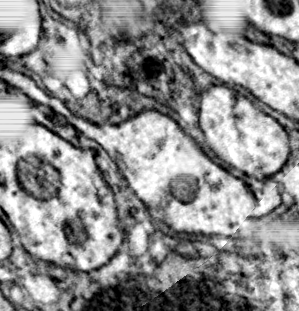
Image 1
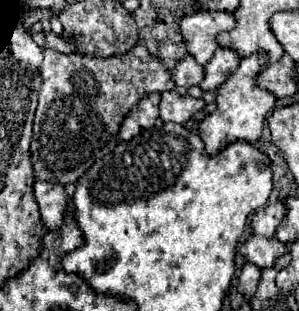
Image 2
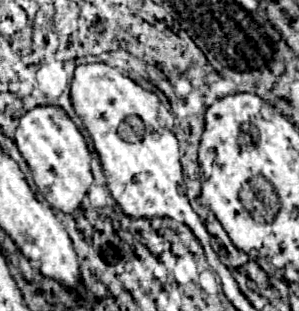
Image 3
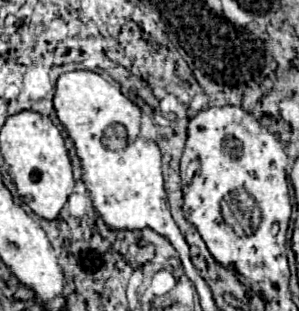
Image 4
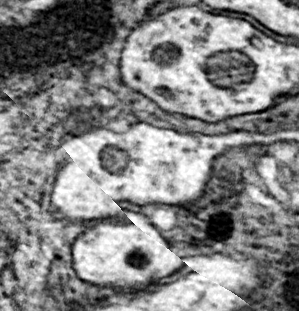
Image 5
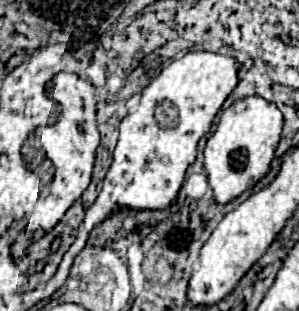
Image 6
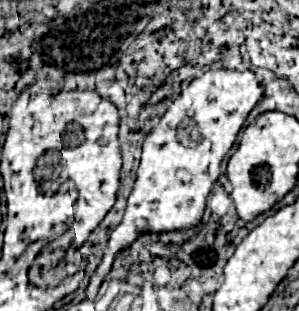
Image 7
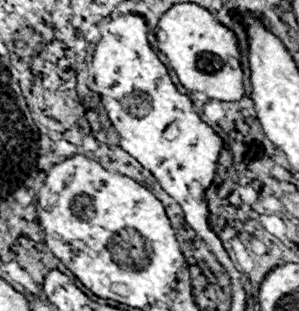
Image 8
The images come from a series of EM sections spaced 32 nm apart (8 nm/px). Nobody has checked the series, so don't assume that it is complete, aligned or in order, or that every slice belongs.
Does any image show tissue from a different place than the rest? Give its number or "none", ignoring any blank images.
2

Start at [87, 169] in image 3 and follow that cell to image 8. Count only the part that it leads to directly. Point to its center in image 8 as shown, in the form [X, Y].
[206, 54]

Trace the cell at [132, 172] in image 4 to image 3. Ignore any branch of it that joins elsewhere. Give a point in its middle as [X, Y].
[145, 177]

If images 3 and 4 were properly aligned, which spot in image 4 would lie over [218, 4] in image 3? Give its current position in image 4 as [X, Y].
[208, 16]

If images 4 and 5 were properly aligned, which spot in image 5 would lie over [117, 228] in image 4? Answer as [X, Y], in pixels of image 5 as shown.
[199, 189]

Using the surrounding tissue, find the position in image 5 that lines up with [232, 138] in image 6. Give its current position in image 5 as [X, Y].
[122, 244]

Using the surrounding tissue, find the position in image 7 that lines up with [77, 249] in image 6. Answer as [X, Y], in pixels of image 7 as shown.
[102, 269]

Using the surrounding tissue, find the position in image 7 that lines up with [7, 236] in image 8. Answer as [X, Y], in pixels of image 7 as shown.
[8, 57]

